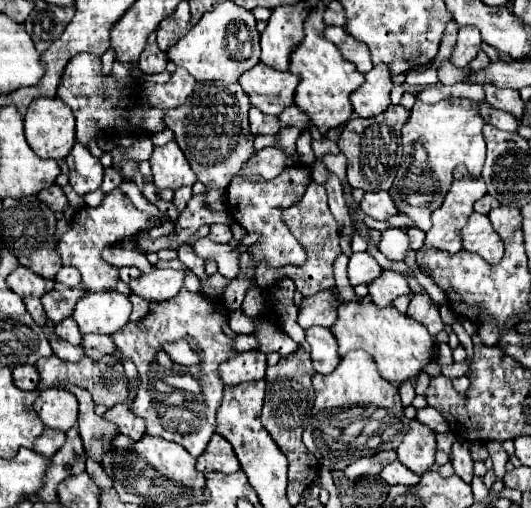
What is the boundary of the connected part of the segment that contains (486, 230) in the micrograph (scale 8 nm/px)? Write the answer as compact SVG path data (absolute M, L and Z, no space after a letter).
M474 212L468 224L462 228L462 246L468 252L482 256L488 264L496 264L504 256L504 244L496 236L486 214Z

